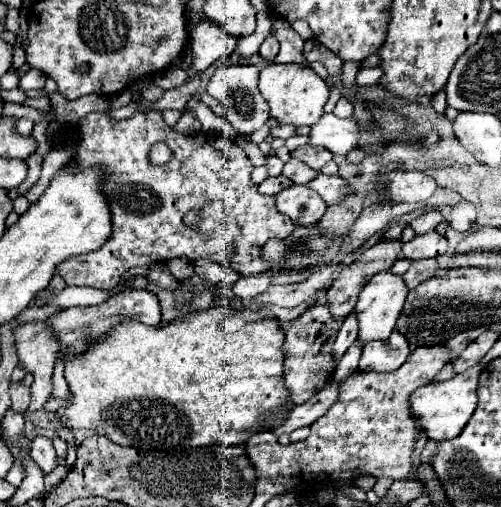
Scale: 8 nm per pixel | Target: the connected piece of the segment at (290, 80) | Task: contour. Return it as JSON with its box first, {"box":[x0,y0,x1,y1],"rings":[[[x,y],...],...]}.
{"box":[258,63,330,125],"rings":[[[270,63],[260,69],[258,77],[258,89],[266,103],[270,105],[270,117],[276,119],[278,123],[286,125],[314,125],[322,113],[324,113],[324,103],[328,101],[330,87],[326,85],[324,79],[320,79],[312,69],[302,67],[302,65],[278,65]]]}

